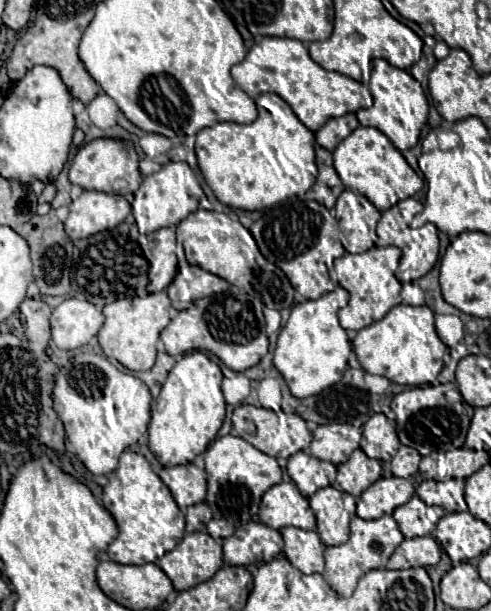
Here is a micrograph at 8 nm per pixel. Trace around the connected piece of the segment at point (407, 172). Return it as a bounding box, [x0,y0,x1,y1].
[334,126,424,212]

